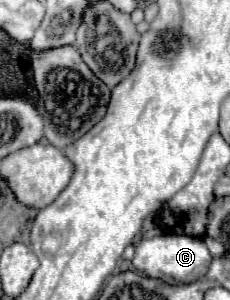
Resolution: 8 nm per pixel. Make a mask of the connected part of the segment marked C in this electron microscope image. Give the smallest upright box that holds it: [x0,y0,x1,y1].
[132,233,212,283]

